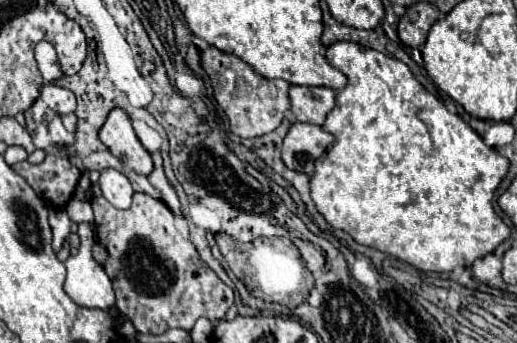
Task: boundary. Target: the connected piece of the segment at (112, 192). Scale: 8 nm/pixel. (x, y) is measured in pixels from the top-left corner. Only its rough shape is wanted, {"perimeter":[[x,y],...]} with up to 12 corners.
{"perimeter":[[113,168],[101,170],[101,194],[119,210],[131,206],[133,186]]}

